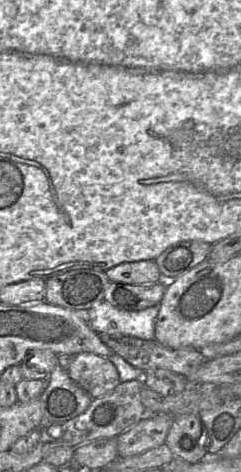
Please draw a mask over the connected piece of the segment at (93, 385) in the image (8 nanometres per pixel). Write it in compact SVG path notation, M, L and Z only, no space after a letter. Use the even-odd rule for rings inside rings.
M94 353L75 355L67 373L92 399L110 393L121 382L115 365L108 358Z

